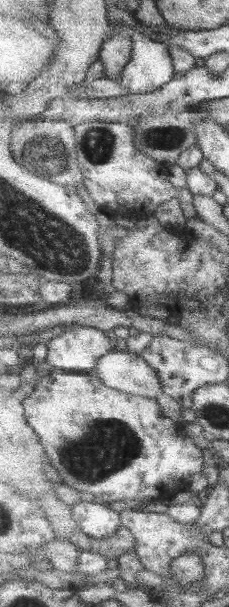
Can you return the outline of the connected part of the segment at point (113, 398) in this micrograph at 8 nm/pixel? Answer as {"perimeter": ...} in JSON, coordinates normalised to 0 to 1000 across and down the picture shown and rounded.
{"perimeter":[[[236,610],[153,636],[162,644],[109,661],[135,703],[179,717],[205,746],[275,779],[266,787],[284,796],[384,819],[410,817],[424,827],[546,825],[568,830],[598,824],[686,822],[729,812],[773,814],[830,806],[843,784],[895,769],[891,740],[812,717],[782,695],[721,685],[686,656],[572,651],[476,638],[415,614]]]}

